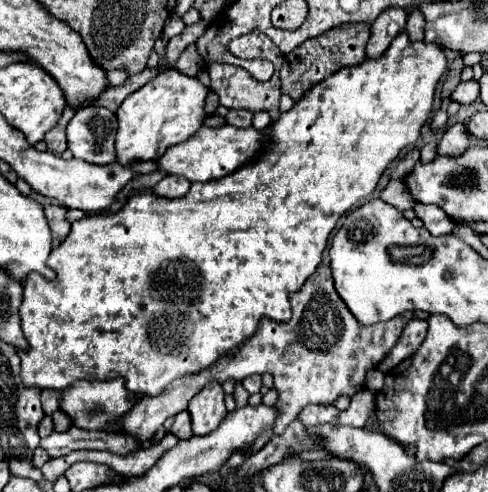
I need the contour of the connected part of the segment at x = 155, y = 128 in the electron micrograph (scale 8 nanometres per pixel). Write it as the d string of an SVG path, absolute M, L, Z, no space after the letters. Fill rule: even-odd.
M176 68L162 70L152 82L144 88L130 94L118 108L118 134L116 134L116 156L122 166L128 166L132 160L156 160L168 146L180 144L194 136L204 118L204 102L210 88L204 86L198 78L186 76Z

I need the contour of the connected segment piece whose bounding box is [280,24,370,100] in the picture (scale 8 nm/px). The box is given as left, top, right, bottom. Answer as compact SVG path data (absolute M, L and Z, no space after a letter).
M342 24L340 28L330 28L324 36L316 36L308 42L300 44L300 48L296 48L296 52L290 52L284 60L282 74L280 74L282 92L290 94L292 100L298 100L308 88L312 88L316 82L328 78L336 70L364 62L368 38L370 38L368 24Z

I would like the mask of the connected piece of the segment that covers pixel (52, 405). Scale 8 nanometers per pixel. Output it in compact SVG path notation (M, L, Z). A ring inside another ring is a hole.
M42 390L42 408L46 414L52 414L58 410L56 400L60 400L60 392L58 390Z

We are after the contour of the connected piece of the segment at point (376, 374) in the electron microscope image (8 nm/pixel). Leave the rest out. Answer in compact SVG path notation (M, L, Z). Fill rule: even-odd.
M370 370L368 376L366 376L366 388L376 394L380 392L380 388L384 388L384 372L380 370Z

